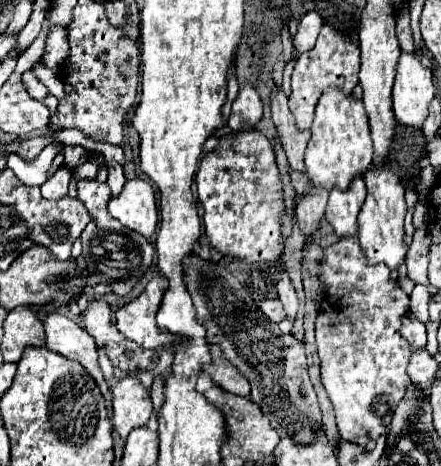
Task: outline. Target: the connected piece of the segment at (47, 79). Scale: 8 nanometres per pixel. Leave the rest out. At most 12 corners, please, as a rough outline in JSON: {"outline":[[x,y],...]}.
{"outline":[[40,62],[32,66],[40,82],[56,98],[64,98],[62,80]]}

